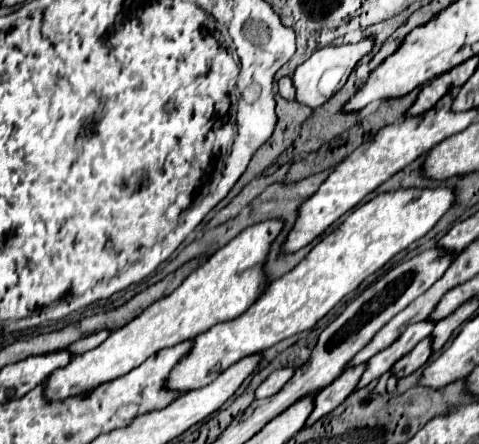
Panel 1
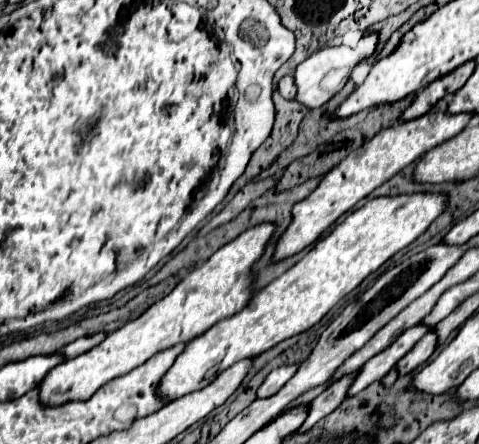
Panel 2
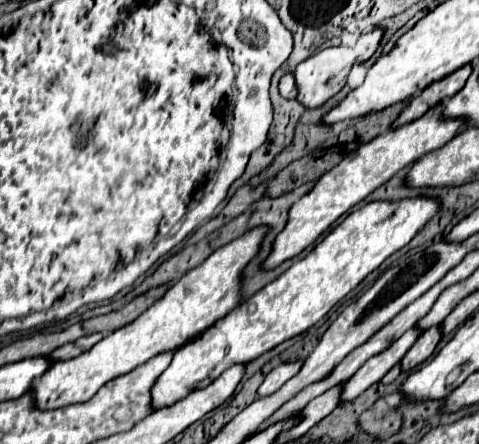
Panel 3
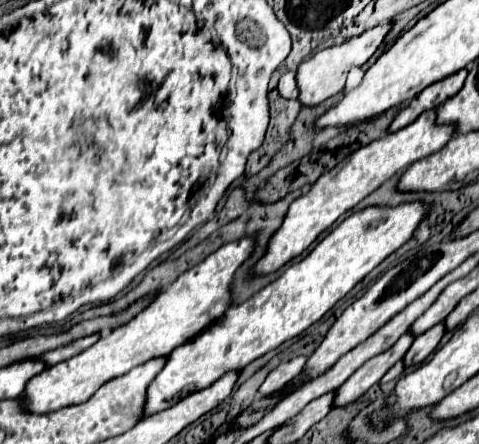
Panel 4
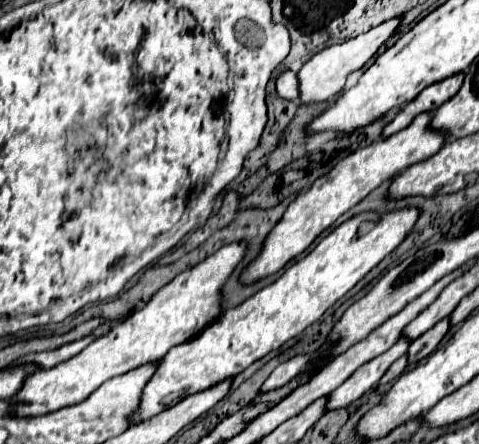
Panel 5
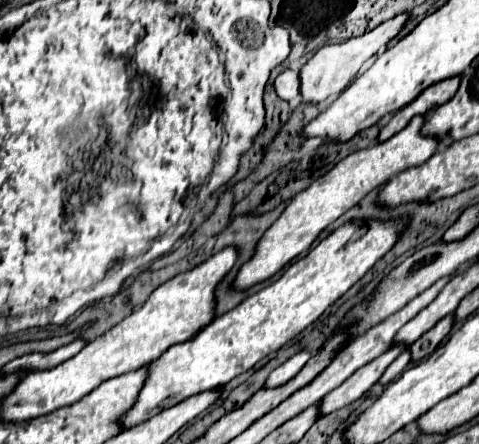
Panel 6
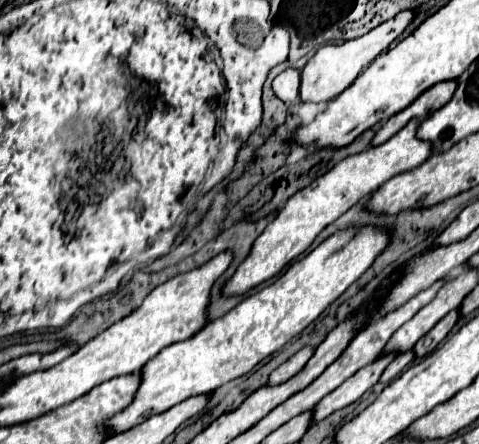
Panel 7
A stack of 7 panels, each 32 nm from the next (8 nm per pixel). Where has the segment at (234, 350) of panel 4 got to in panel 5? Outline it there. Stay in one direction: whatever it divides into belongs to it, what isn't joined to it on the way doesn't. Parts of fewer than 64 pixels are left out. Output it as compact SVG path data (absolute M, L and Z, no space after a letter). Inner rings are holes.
M406 208L384 216L374 212L358 214L340 224L308 256L294 262L276 282L268 284L240 306L220 314L196 338L170 348L158 360L152 380L148 380L146 388L142 390L140 406L132 412L128 422L144 422L158 412L172 408L190 394L208 390L228 378L238 376L250 364L304 332L408 236L416 218L418 210Z

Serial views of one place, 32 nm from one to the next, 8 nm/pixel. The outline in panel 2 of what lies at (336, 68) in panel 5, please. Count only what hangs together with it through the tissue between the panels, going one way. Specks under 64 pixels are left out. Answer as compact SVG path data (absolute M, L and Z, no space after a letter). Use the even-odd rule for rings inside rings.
M370 32L364 34L358 42L358 46L348 48L348 46L334 46L334 48L322 48L318 52L314 52L310 58L306 58L302 64L298 64L294 80L296 80L296 100L300 100L300 104L304 104L306 108L320 108L322 104L326 104L334 94L338 94L344 84L348 82L350 70L362 62L364 58L372 56L378 44L378 32Z

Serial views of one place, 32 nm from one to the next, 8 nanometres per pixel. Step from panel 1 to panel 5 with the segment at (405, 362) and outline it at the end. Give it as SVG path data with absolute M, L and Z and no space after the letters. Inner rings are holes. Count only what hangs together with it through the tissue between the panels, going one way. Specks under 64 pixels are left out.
M444 318L434 328L430 328L420 338L416 338L408 348L408 362L418 364L424 358L428 358L436 350L436 346L440 344L440 340L448 334L448 330L450 330L450 318Z

